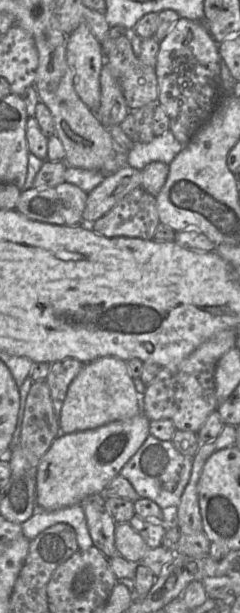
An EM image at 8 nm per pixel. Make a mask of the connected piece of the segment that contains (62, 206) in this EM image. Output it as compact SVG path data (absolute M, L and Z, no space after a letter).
M68 182L50 188L22 189L16 210L27 218L55 225L83 224L87 193Z

